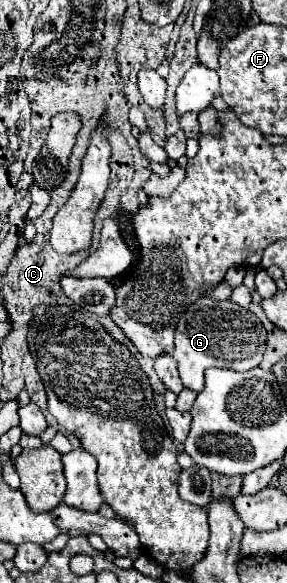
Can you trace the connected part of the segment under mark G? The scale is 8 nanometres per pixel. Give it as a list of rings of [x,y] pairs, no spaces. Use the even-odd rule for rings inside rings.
[[[199,298],[195,304],[189,304],[189,308],[185,310],[185,314],[177,324],[173,358],[177,362],[179,376],[185,388],[201,392],[205,384],[203,372],[207,368],[215,366],[237,372],[251,370],[261,364],[265,346],[267,346],[267,332],[253,312],[233,304],[231,300],[217,302],[211,298]]]

